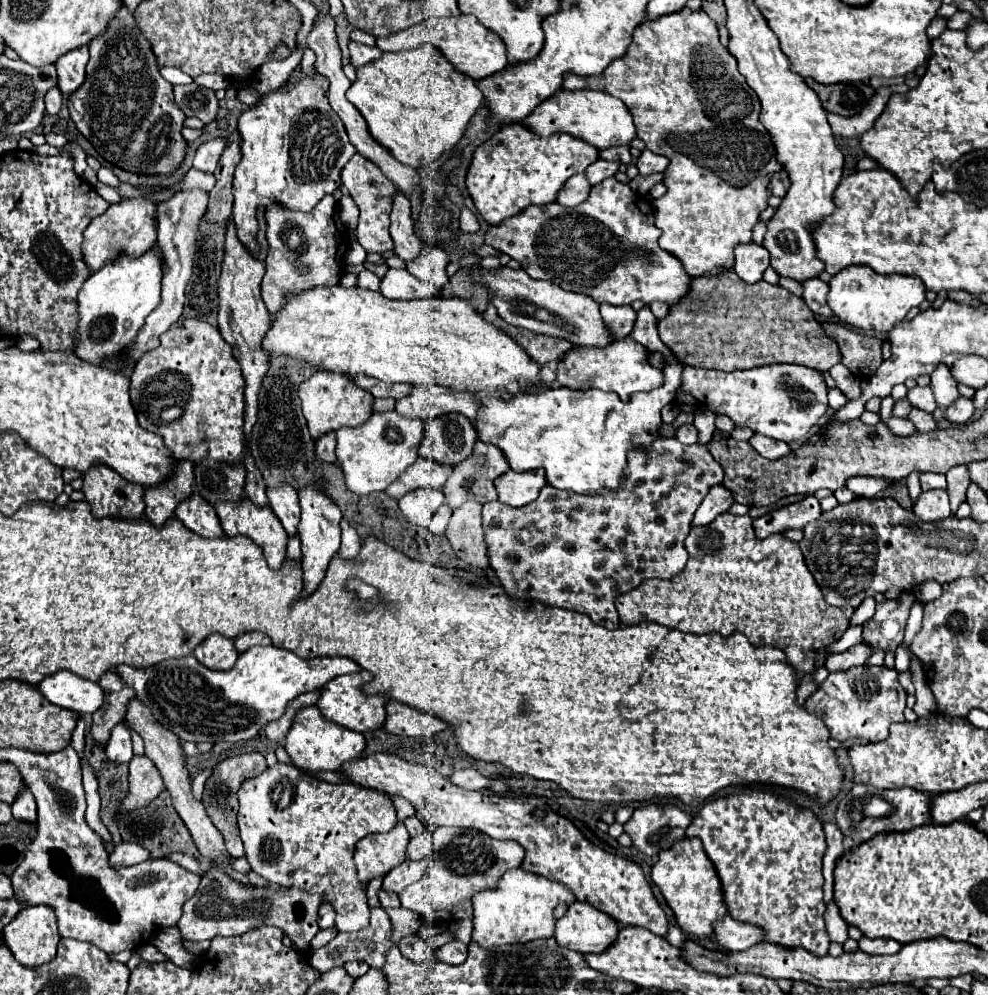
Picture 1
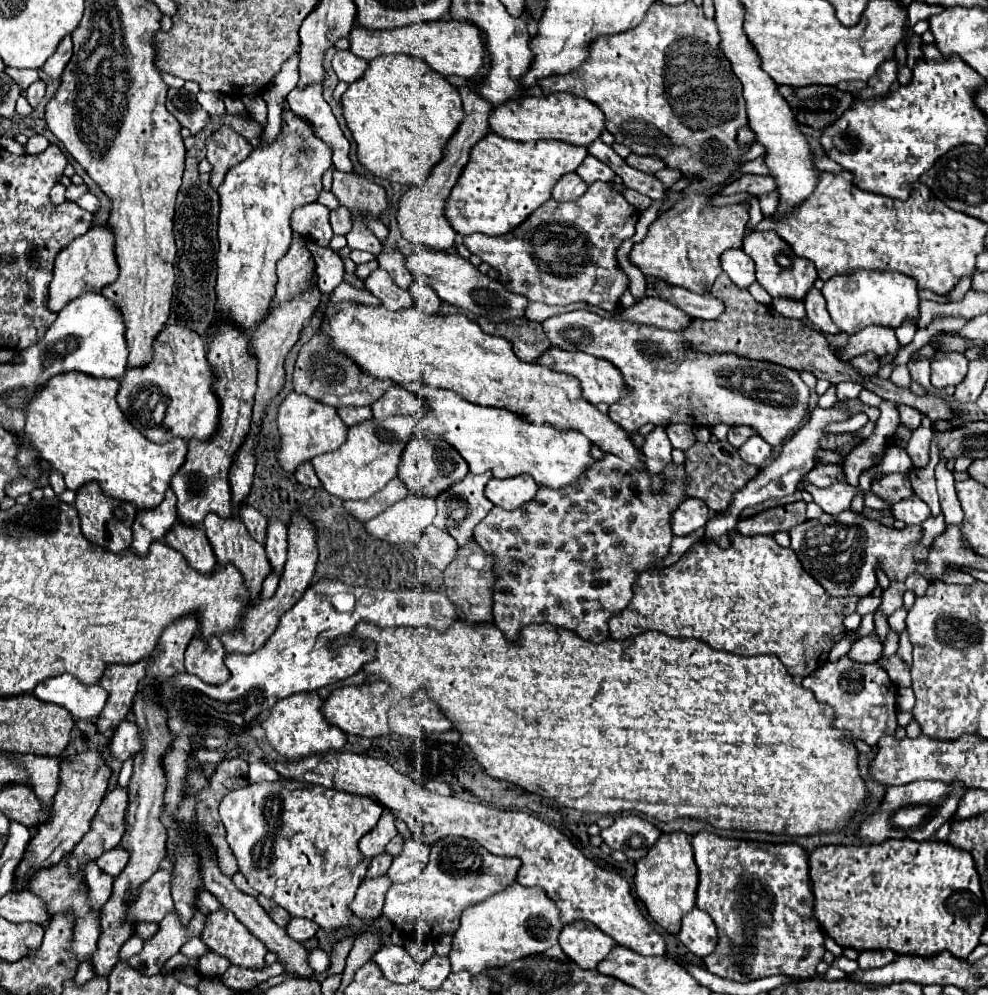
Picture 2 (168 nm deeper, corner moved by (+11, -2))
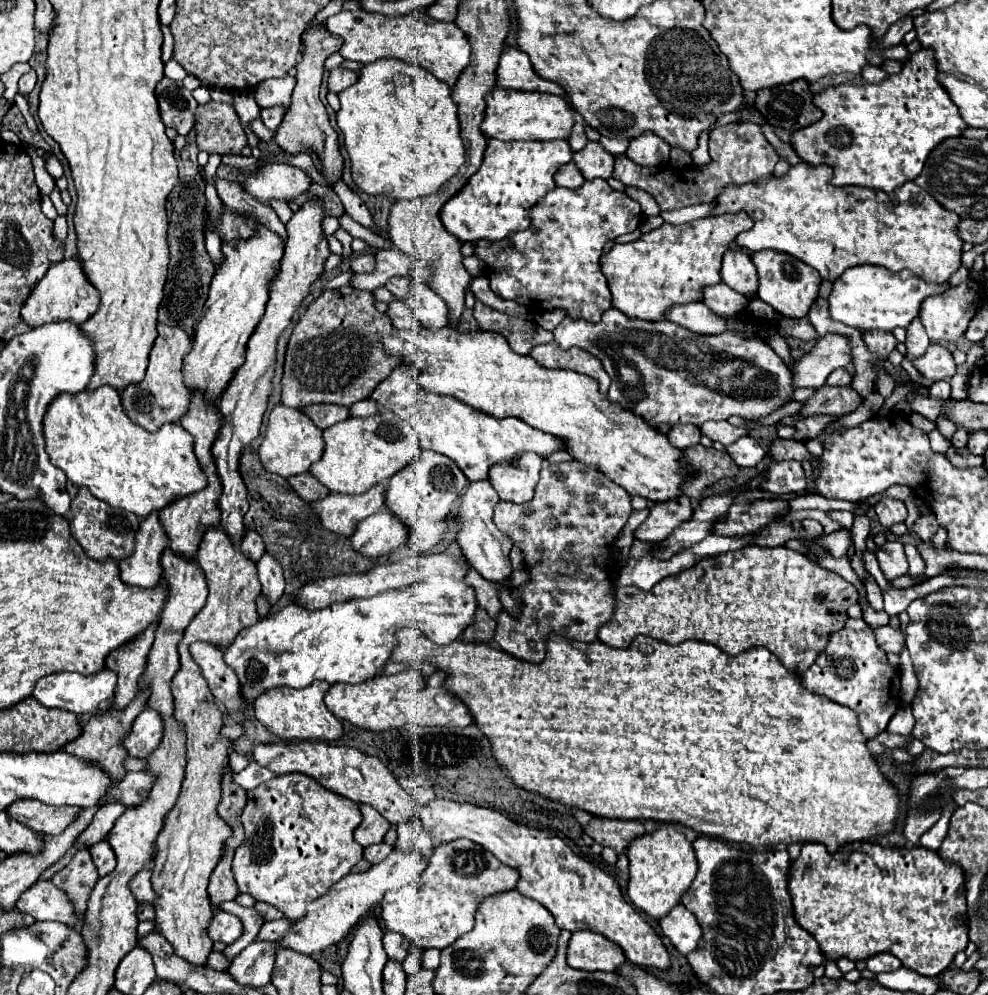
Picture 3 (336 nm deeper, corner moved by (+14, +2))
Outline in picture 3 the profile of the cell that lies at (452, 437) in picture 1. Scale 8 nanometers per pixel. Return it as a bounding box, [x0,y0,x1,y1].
[384,449,468,553]

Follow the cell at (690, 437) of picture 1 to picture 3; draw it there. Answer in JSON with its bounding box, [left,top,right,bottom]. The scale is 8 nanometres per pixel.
[668,425,702,449]

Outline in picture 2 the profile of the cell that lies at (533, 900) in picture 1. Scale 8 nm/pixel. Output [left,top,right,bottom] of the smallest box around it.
[449,881,563,973]

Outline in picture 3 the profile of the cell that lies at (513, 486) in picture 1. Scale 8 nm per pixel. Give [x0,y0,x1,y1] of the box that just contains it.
[490,453,544,503]

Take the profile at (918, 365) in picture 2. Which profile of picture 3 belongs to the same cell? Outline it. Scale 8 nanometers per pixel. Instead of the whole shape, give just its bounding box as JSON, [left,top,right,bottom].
[906,317,930,361]

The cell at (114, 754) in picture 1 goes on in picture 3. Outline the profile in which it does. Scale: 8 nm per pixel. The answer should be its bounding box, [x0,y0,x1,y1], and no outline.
[124,709,164,759]

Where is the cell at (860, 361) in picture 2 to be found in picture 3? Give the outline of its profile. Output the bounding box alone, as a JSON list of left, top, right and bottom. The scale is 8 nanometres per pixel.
[864,331,896,359]

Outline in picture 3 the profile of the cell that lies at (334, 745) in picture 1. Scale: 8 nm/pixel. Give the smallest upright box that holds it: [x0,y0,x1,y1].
[254,681,342,741]

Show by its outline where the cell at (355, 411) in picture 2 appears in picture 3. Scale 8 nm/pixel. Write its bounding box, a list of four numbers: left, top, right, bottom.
[300,405,348,429]

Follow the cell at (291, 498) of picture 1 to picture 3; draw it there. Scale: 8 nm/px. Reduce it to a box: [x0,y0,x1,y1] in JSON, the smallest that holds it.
[258,553,284,605]

